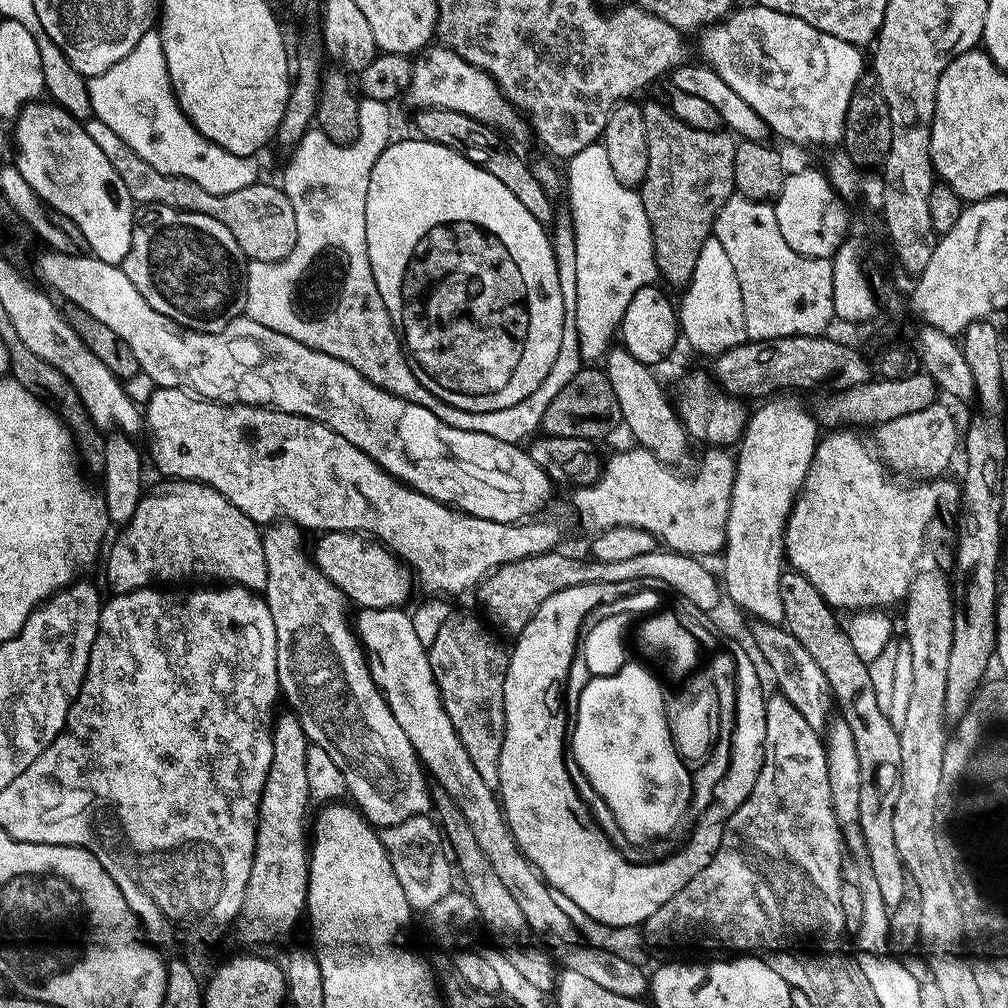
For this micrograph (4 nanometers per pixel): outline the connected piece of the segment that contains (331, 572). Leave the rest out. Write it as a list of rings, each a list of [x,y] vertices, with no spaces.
[[[334,531],[323,533],[312,557],[320,572],[340,590],[349,601],[360,608],[384,609],[403,607],[414,588],[414,574],[396,554],[383,544],[359,533]]]

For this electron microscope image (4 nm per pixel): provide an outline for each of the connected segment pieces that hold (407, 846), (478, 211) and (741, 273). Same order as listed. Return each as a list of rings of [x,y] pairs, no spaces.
[[[431,815],[412,816],[398,825],[391,824],[380,832],[380,840],[384,843],[386,854],[394,866],[394,874],[398,874],[398,882],[402,882],[402,890],[406,890],[406,898],[413,910],[431,910],[435,904],[442,902],[442,898],[446,898],[446,894],[453,892],[454,864],[446,851],[445,837]]]
[[[397,139],[389,143],[388,148],[382,150],[378,162],[374,162],[374,170],[370,170],[370,186],[366,194],[366,242],[372,252],[372,268],[376,269],[374,278],[378,282],[378,290],[382,293],[383,301],[388,303],[390,318],[403,331],[402,338],[410,353],[411,368],[418,382],[422,382],[430,394],[434,394],[442,403],[467,412],[506,410],[506,406],[514,406],[538,390],[546,374],[550,374],[562,346],[563,294],[552,241],[545,225],[540,224],[538,218],[534,218],[534,214],[530,214],[530,210],[526,210],[526,206],[522,206],[522,202],[518,202],[518,198],[514,198],[514,194],[510,194],[510,190],[506,190],[498,178],[494,178],[494,174],[478,167],[452,148],[429,140],[411,139]]]
[[[734,194],[716,215],[714,238],[722,242],[722,250],[726,250],[738,278],[748,340],[818,336],[829,331],[835,317],[832,261],[827,256],[803,256],[790,250],[786,238],[782,238],[782,230],[778,230],[776,210],[771,203]]]

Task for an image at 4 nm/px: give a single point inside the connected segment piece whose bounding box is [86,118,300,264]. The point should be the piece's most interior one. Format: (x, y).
(273, 234)

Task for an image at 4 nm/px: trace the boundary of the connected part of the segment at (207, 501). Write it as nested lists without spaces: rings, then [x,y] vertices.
[[[175,478],[165,479],[164,484],[157,486],[153,492],[145,491],[137,504],[137,509],[128,520],[128,523],[119,529],[120,537],[112,544],[112,549],[108,552],[108,584],[113,589],[113,593],[134,592],[138,588],[146,588],[155,585],[156,580],[204,580],[200,582],[227,582],[232,586],[249,588],[250,591],[260,594],[268,586],[268,567],[266,566],[266,554],[264,553],[264,541],[261,529],[238,506],[234,506],[218,490],[214,490],[209,484],[200,484],[196,480],[177,480]]]

